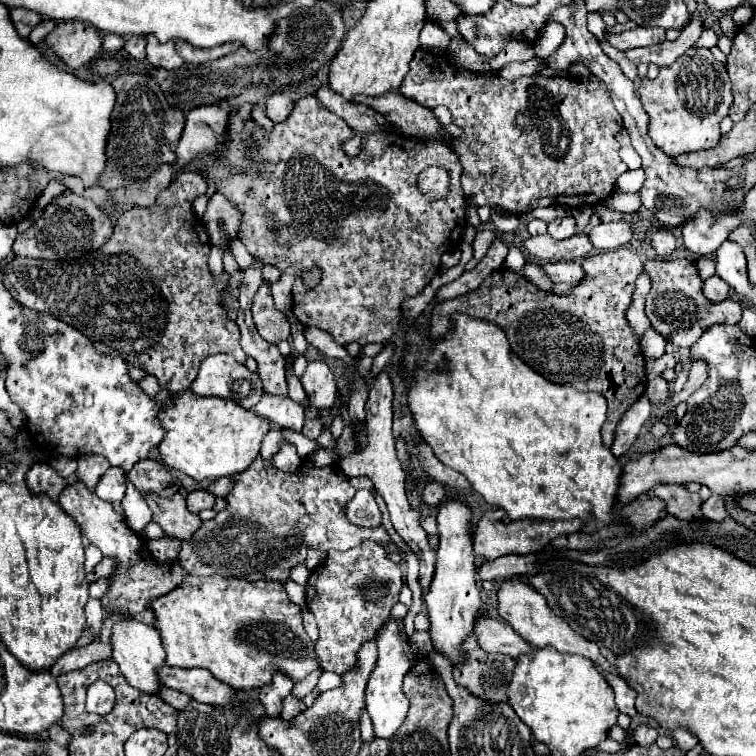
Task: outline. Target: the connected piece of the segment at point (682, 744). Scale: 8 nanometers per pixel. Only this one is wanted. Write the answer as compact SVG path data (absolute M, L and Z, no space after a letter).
M679 726L679 728L675 728L673 732L673 740L675 740L675 744L683 750L683 752L687 752L687 750L691 750L697 742L699 742L699 738L693 734L693 732L689 732L685 726Z

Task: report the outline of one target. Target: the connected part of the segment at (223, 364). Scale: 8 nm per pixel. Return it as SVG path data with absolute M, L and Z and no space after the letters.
M213 354L203 360L189 390L199 396L229 398L251 410L261 400L263 384L257 372L249 372L243 364L231 360L231 356Z

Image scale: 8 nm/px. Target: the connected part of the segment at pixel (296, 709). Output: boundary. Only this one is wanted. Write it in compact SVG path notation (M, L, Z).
M287 696L285 700L283 700L283 712L281 712L281 720L285 720L285 722L291 722L297 714L301 714L305 710L305 704L299 700L299 698L295 698L295 696Z

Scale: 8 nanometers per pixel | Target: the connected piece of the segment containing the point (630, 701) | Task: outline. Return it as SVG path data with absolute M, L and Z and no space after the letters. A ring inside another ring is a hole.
M605 672L605 678L607 678L609 686L611 686L613 692L615 692L615 702L617 702L619 712L625 712L625 714L629 714L629 716L635 716L635 714L637 714L637 710L635 710L637 692L635 692L631 686L627 686L627 682L625 682L621 676L617 676L617 674Z

